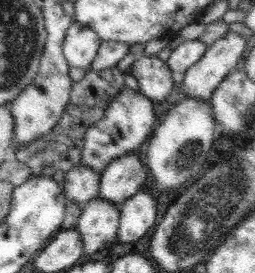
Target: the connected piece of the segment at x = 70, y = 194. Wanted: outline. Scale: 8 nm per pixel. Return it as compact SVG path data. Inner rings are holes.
M80 164L80 166L66 172L61 192L67 201L72 201L74 204L83 207L90 200L99 196L99 176L100 173Z

